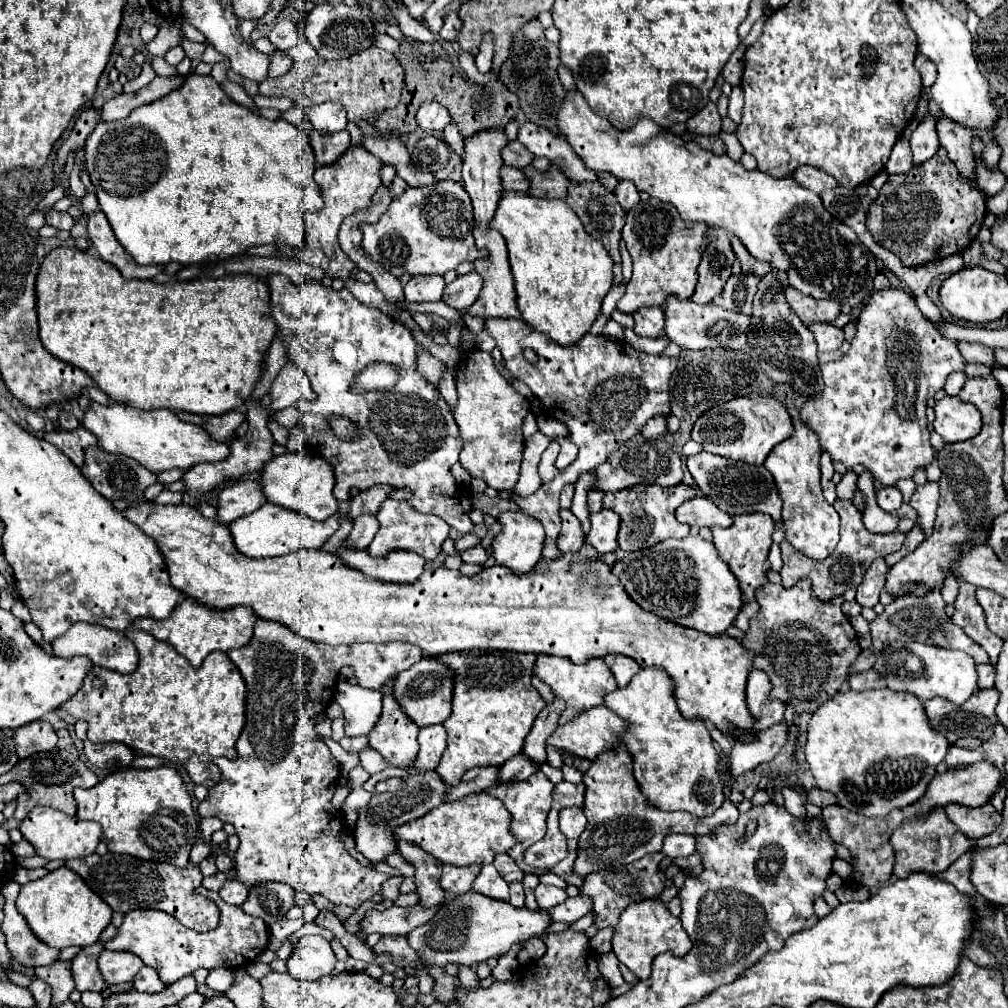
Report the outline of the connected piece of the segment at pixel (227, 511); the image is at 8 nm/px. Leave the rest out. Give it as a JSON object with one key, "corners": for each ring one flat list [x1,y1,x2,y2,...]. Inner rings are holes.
{"corners":[[256,480,226,486,218,496,218,522,232,524,236,518,258,510,264,502,264,494,260,492]]}

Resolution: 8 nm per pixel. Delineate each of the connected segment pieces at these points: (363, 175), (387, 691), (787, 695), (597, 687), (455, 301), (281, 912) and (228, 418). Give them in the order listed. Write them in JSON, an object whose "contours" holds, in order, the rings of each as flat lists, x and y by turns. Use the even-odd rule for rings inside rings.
{"contours":[[[352,144,346,150,346,154,342,154,334,164,316,168,314,180,322,186,322,196,326,196,326,204,316,214,304,214,306,248,298,254,298,258,308,262,308,264,312,264,312,266,322,268,328,276,336,276,336,278,344,280,346,288,362,304,368,304,372,308,380,308,382,312,390,312,392,314,394,312,392,304,384,298,384,294,374,284,362,284,356,278,350,278,352,272,356,270,356,264,342,252,342,248,338,244,338,228,340,228,342,220,346,216,350,216,352,212,356,212,356,210,372,206,372,196,374,196,376,188,382,184,380,168,382,168,382,162,374,154,370,154,368,150,364,150,362,146,356,146,356,144]],[[394,680,382,686,384,712,380,724,370,732,370,746,374,746,396,768,404,768,418,756,418,726,404,714,394,698]],[[802,578,798,580,792,588,784,588,782,584,770,584,766,582,764,586,760,586,754,592,756,602,760,604,760,610,756,616,750,618,750,628,746,632,746,636,742,638,744,648,752,650,756,654,756,662,754,668,762,668,764,672,768,672,772,676,772,696,786,700,786,704,792,702,792,706,796,708,798,714,802,712,814,712,820,704,824,704,824,700,828,700,828,696,834,696,848,680,848,670,854,664,856,656,860,654,860,646,858,646,858,636,848,620,848,616,842,614,840,606,844,602,842,596,836,596,828,602,818,600,812,590,810,590,810,580],[786,668,786,676,778,676,778,672]],[[540,654,536,658,534,672,538,674,540,680,544,680,554,690,556,696,566,700,566,710,560,714,560,724,566,724,566,722,574,720,580,712,584,712,588,708,604,704,604,696,618,688,612,672,608,670,608,666,604,664,602,658,592,658,586,664,572,664,568,658]],[[470,272,470,274,458,276,452,284,444,288,444,302,460,312,466,312,476,302,480,288,482,288,480,274]],[[258,884,250,890,242,910,250,916,262,918,266,924,282,920,294,906,294,890,286,884]],[[238,410,220,414,220,416,198,416,198,414,188,414,188,412,176,412,176,414,184,422,192,422,196,426,202,426,208,432,208,436,216,442,226,442,246,418]]]}

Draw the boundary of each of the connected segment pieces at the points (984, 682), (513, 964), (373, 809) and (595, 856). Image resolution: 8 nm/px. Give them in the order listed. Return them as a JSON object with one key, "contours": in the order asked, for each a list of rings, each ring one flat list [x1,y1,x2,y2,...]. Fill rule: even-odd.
{"contours":[[[980,664,976,666,978,670,978,688,992,688,994,686,994,676,996,676,996,670,992,664]],[[524,942,513,945,510,950,500,958,497,966,492,969,491,974,497,981,512,980,512,976,514,976,514,972,516,972,519,965,515,958,517,958,518,952,522,950,522,946,524,946]],[[410,764,406,766,406,776,402,780,406,784,402,790,372,794,368,806,358,810,358,820,356,820,356,830,354,830,356,850,374,864,382,862,388,854,396,852,396,840,392,836,394,828,406,824,410,820,408,816,424,816,432,808,446,802,448,786,440,780,436,770,420,770,414,764]],[[628,750,600,752,584,774,584,784,584,814,588,818,588,826,580,836,578,858,574,864,574,872,580,876,588,876,604,868,630,864,646,854,660,852,666,830,668,834,706,836,712,834,720,824,734,824,738,820,738,810,730,800,726,800,712,816,704,818,690,818,690,814,686,812,664,812,654,808,640,792,640,786,632,774,632,756]]]}

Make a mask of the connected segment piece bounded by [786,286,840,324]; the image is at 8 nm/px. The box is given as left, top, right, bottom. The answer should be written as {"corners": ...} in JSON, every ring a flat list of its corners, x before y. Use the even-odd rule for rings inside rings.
{"corners":[[786,288,786,300,790,308,806,322,832,322,840,314,840,302,836,300,816,300,812,296,806,296,798,292,796,288]]}

